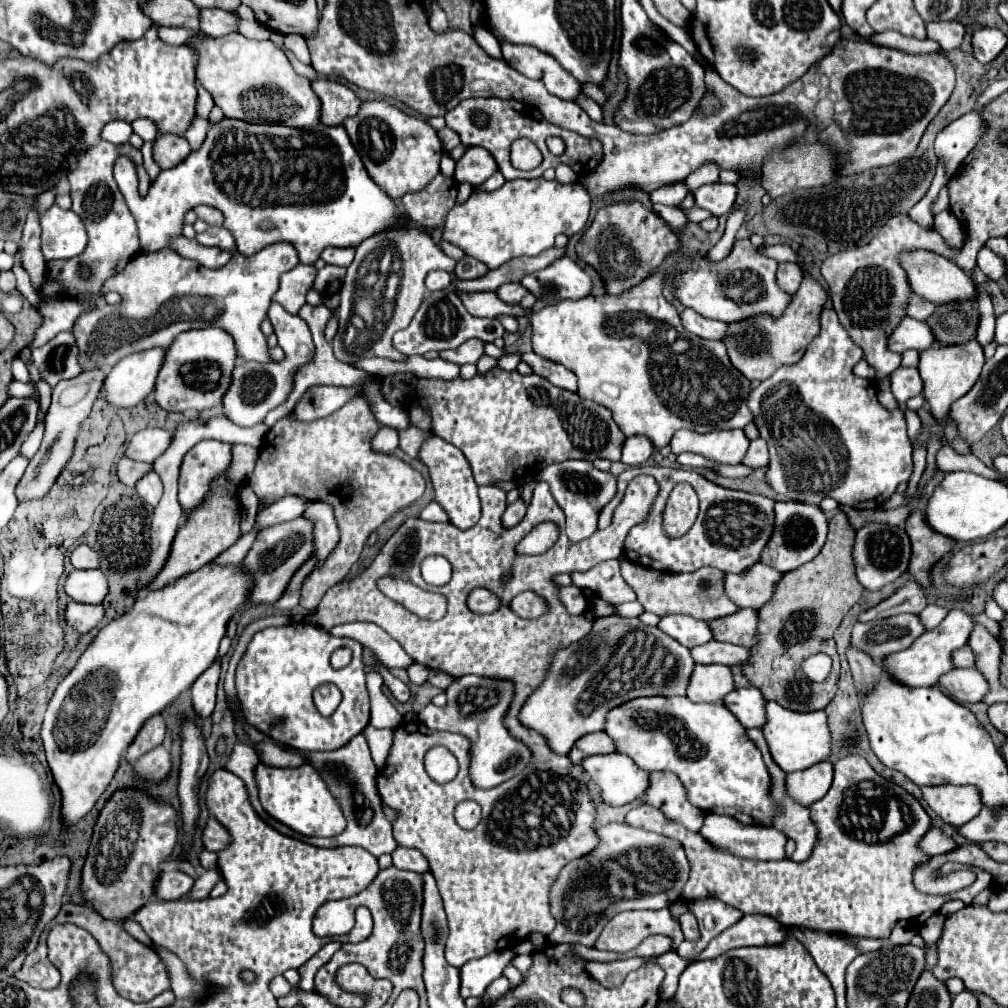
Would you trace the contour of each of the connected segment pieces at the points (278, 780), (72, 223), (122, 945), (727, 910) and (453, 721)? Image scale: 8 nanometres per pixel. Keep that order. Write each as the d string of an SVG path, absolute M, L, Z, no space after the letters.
M261 763L255 771L255 779L259 783L259 797L265 811L293 831L315 837L335 837L345 831L347 821L337 799L327 789L319 771L311 765L303 765L297 769L279 769Z
M51 205L41 215L41 227L45 257L63 259L83 253L87 245L87 231L77 213L65 211L59 205Z
M65 903L59 911L59 915L55 917L53 925L57 923L73 923L85 931L89 931L95 941L99 943L101 951L109 957L111 961L111 979L113 979L113 987L115 991L133 1001L133 1003L143 1003L143 1001L151 1001L153 997L157 997L159 993L171 989L171 981L169 981L169 973L167 973L167 967L165 963L161 961L161 957L145 947L143 943L139 943L137 939L133 939L119 923L115 921L107 921L103 917L97 917L95 909L89 907L89 905L71 905L71 903Z
M707 897L707 899L697 899L689 903L689 909L695 913L697 921L699 921L699 933L701 937L697 941L683 941L677 947L677 953L681 957L695 957L699 955L713 937L717 937L719 933L723 933L725 929L729 929L731 925L735 925L743 913L715 897Z
M463 675L449 685L447 707L435 707L433 703L429 703L419 713L419 721L423 721L427 727L433 727L439 731L463 733L473 741L471 779L477 787L483 787L483 789L497 787L499 783L521 773L531 761L529 747L523 741L515 739L503 723L507 709L513 701L513 695L515 695L515 687L513 687L513 681L509 679Z

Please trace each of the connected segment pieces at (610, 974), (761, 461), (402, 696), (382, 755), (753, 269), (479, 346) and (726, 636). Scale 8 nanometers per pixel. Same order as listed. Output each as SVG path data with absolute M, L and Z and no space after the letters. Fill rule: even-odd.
M633 957L633 959L625 959L625 961L613 961L613 963L595 963L595 961L587 961L585 969L591 973L591 977L595 981L599 981L603 987L617 987L623 983L629 971L635 971L639 967L643 967L645 963L649 963L651 959Z
M755 439L751 441L751 447L747 451L747 457L743 459L745 465L751 465L751 467L767 467L769 465L769 453L767 453L767 443L765 439Z
M385 679L385 685L391 689L391 693L395 695L395 699L399 699L401 703L407 703L411 699L411 691L405 683L401 683L399 679Z
M369 724L363 734L369 743L369 747L371 747L371 755L373 755L377 769L381 769L385 765L385 759L389 755L391 743L393 743L393 729L379 729L377 731Z
M749 239L735 241L731 255L721 263L709 265L703 257L687 261L675 273L675 295L685 307L695 309L699 315L725 323L737 323L757 315L771 315L777 319L791 303L791 295L777 285L775 271L777 263L759 255Z
M469 339L463 345L459 345L459 349L451 349L447 353L441 353L441 357L447 361L453 361L453 363L459 363L459 365L463 365L463 363L475 365L483 353L485 353L485 341Z
M741 609L731 617L721 617L719 621L711 621L711 631L715 633L717 641L737 643L743 647L757 645L757 611L755 609Z

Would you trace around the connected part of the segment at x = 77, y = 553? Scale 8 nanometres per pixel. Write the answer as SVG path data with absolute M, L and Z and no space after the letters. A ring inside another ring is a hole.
M79 545L71 553L71 563L75 569L97 569L99 567L99 553L89 545Z

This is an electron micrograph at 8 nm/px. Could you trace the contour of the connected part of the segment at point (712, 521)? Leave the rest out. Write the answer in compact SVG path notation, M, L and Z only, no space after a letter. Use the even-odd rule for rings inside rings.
M641 465L641 467L631 467L627 471L623 471L619 475L619 493L599 515L599 527L603 527L603 523L611 523L613 511L621 503L629 481L637 475L653 475L659 485L659 493L649 515L639 525L631 527L625 537L625 557L631 563L643 565L649 569L657 569L657 571L671 571L671 573L689 573L689 571L697 571L701 567L717 567L717 569L723 569L725 573L743 573L759 561L761 551L765 549L767 541L771 539L771 533L775 527L775 509L773 509L775 501L769 497L763 497L763 495L723 489L723 487L707 481L693 469ZM679 481L691 483L693 489L697 491L699 515L687 535L683 535L681 539L667 539L667 535L663 533L662 529L662 513L669 497L669 491Z

